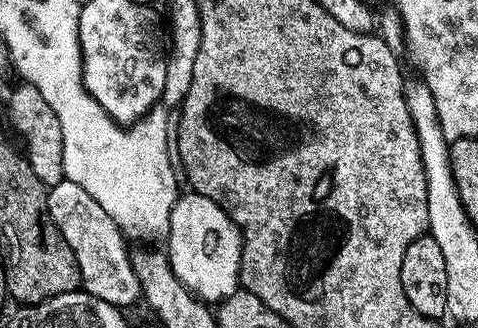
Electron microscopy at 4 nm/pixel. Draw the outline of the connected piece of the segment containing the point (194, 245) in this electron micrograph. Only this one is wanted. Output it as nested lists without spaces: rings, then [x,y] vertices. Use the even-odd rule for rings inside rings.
[[[192,189],[179,194],[176,205],[172,209],[170,228],[164,240],[164,251],[169,256],[170,267],[176,278],[186,286],[195,298],[207,305],[217,305],[239,290],[238,274],[242,260],[242,231],[228,217],[212,197],[204,197]]]

